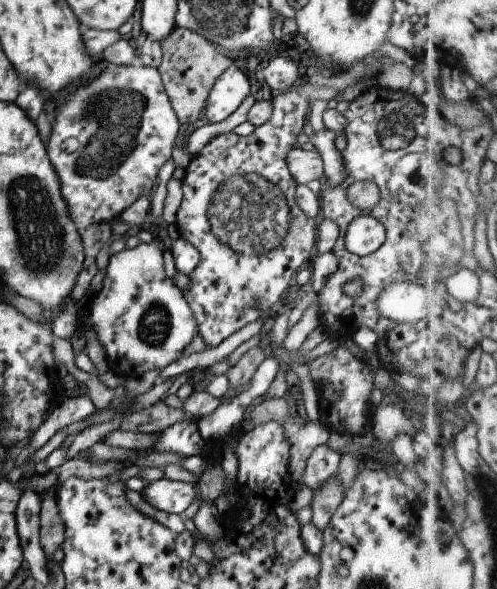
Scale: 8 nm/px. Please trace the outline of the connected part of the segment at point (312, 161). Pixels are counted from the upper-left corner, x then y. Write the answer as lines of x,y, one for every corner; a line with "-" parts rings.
293,148
287,153
285,161
299,186
306,186
309,182
320,179
324,174
324,163
318,151

